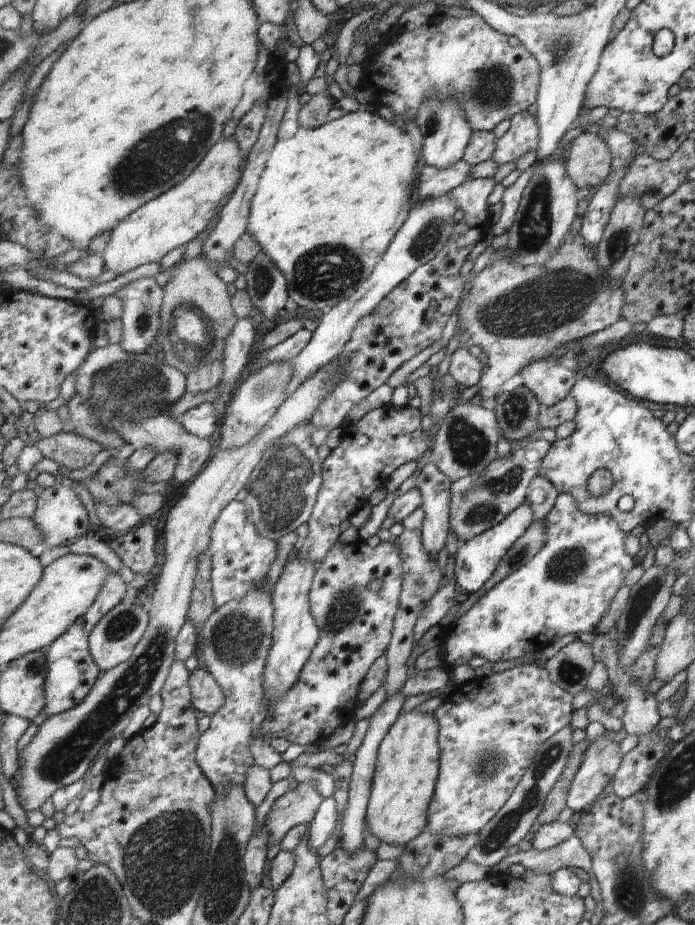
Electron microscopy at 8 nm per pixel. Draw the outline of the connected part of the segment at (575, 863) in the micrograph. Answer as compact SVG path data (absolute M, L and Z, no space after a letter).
M575 834L569 836L565 842L547 850L535 850L535 848L525 852L517 850L513 856L505 856L499 864L495 864L493 874L507 872L507 868L513 864L521 864L525 870L543 872L543 874L555 874L561 868L569 868L569 870L579 868L585 870L589 876L593 872L591 858Z

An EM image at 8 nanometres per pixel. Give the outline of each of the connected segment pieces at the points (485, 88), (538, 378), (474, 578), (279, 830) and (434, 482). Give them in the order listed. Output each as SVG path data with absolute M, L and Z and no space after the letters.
M433 16L427 24L419 28L403 28L383 36L383 42L377 48L371 48L365 78L361 82L361 90L371 90L371 106L389 106L397 120L411 118L419 124L419 108L425 100L433 96L441 96L443 100L455 98L463 104L469 114L469 122L475 132L491 132L503 120L513 120L519 112L527 112L529 106L539 102L541 90L541 62L529 48L523 44L511 46L509 36L495 30L483 16L469 18L451 18L451 16Z
M541 360L531 364L521 372L523 376L523 386L531 388L533 394L541 400L543 408L553 408L561 400L565 400L573 384L577 384L575 372L569 368L565 360Z
M527 502L527 504L523 504L523 508L513 512L501 526L495 526L489 532L477 536L475 540L471 540L467 544L461 544L459 550L457 550L457 556L455 556L455 578L457 578L457 584L467 594L473 594L473 592L481 590L493 578L493 574L497 572L497 568L499 568L501 560L507 556L507 552L515 546L515 542L519 538L525 536L525 532L533 524L535 524L535 512L533 512L531 504Z
M301 782L295 790L287 790L285 796L275 800L265 824L271 830L271 846L283 840L297 824L313 824L323 802L325 798L317 792L313 782Z
M427 464L419 474L417 488L425 498L425 526L423 548L435 560L437 554L445 548L449 528L451 528L451 498L453 498L453 480L441 472L439 466Z

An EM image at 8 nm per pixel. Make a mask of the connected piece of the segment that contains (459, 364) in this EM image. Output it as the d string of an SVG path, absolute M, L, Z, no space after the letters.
M459 348L451 356L451 368L447 370L453 380L463 384L465 388L475 388L483 382L483 364L469 352L469 348Z

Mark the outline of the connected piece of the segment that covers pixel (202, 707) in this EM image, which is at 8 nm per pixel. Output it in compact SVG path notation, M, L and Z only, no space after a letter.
M205 668L195 670L191 684L193 684L193 704L201 716L211 718L223 710L227 696L225 696L221 684L213 678L213 674L209 670L205 670Z

